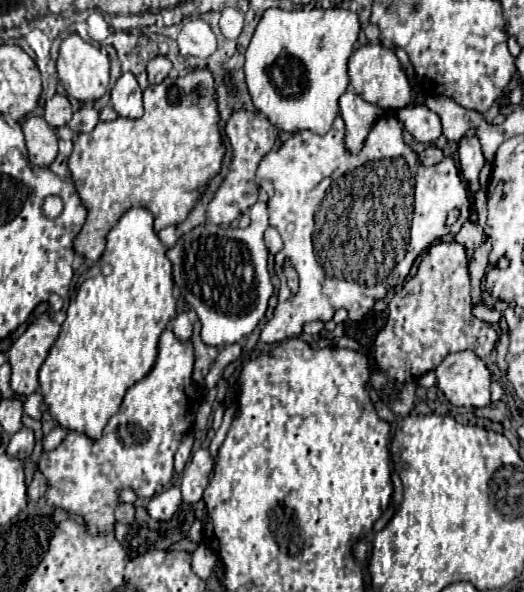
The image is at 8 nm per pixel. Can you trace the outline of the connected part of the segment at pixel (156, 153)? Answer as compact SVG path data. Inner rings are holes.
M192 70L186 76L166 78L156 86L148 86L144 90L144 108L146 112L138 120L118 118L114 122L98 122L92 132L80 134L74 142L68 168L72 172L76 190L88 208L86 224L74 240L74 248L86 260L96 262L102 256L108 232L116 226L120 216L134 206L142 206L152 212L156 232L170 224L184 222L204 194L208 180L222 168L226 148L220 134L216 88L210 70Z

